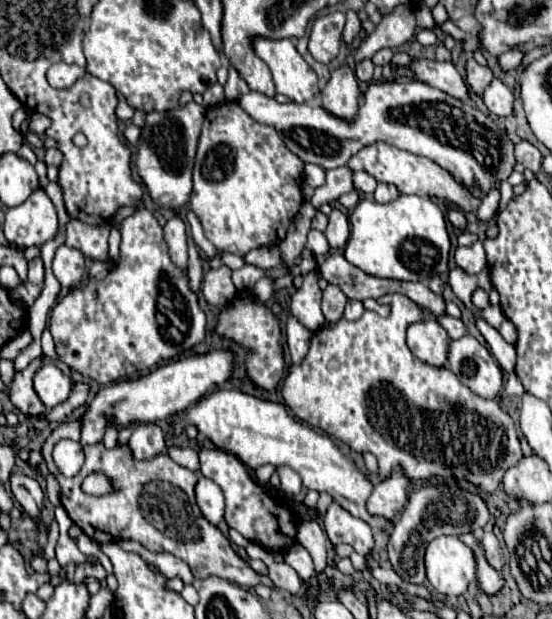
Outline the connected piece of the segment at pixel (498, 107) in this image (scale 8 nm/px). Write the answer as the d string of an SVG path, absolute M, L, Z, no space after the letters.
M494 79L484 89L482 99L484 99L486 107L490 109L490 113L494 113L498 117L506 117L512 113L512 93L500 79Z

